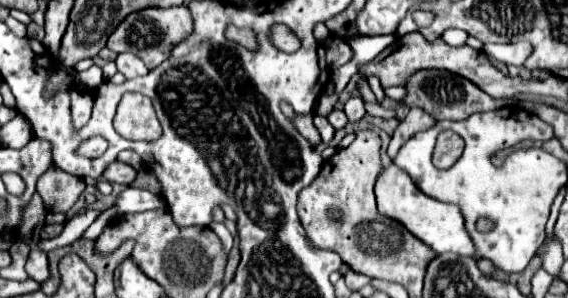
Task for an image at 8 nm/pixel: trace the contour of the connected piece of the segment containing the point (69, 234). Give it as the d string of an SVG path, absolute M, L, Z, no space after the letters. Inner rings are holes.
M87 210L87 214L73 217L69 222L64 224L63 231L57 238L53 238L53 240L41 240L39 242L41 250L49 252L49 250L53 250L57 246L63 246L63 244L69 244L69 242L77 240L89 227L89 224L92 224L98 218L99 214L101 214L99 210Z

